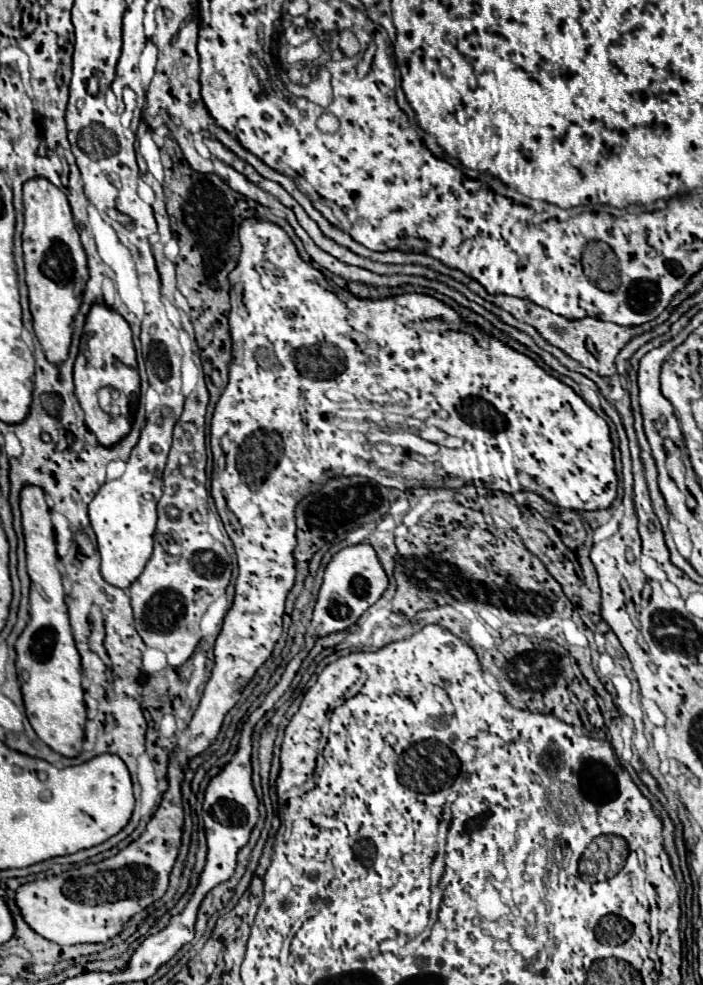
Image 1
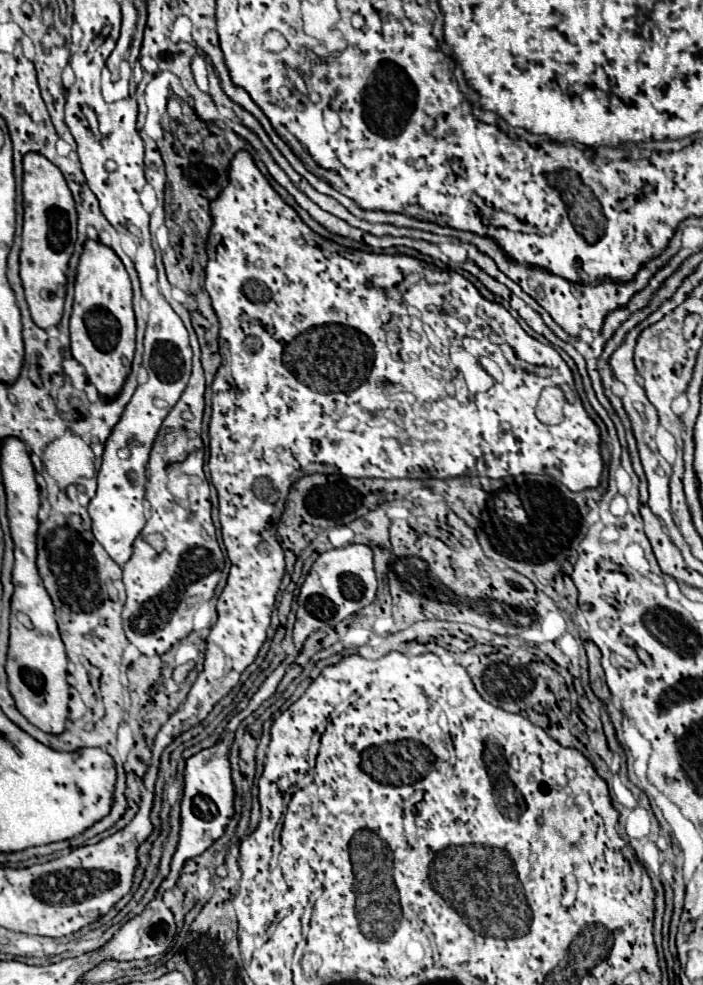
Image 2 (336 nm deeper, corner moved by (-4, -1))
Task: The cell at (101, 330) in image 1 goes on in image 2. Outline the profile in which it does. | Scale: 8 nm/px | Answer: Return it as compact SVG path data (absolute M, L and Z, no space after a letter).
M87 238L83 244L83 252L77 264L77 276L75 276L75 302L71 312L71 354L73 358L85 368L87 378L97 386L99 394L103 398L115 398L131 372L133 352L135 352L135 316L133 316L132 285L129 274L121 262L121 258L115 254L113 248L99 240Z

